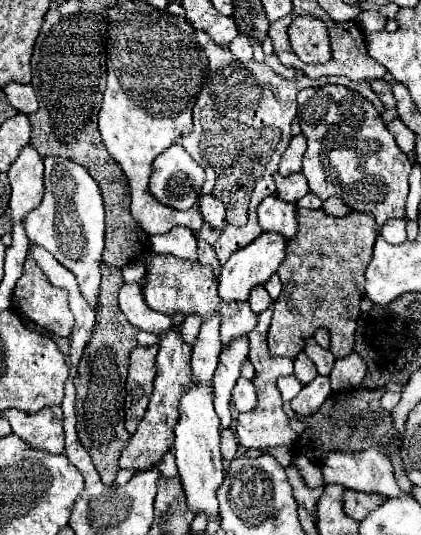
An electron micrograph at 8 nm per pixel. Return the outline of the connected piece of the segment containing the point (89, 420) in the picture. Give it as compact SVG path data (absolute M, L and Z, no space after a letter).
M100 264L102 284L100 284L100 302L96 310L96 324L92 338L84 348L84 354L78 364L76 384L76 416L78 416L78 438L82 446L94 460L94 466L106 486L114 484L118 472L118 458L122 448L128 444L130 434L124 428L124 384L128 374L128 358L136 348L138 328L132 326L118 306L118 290L122 288L120 268Z

